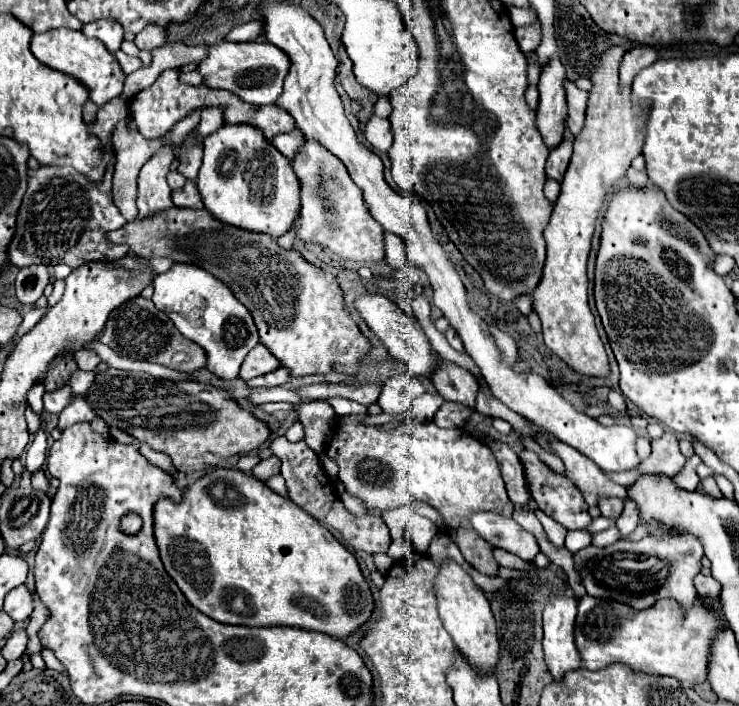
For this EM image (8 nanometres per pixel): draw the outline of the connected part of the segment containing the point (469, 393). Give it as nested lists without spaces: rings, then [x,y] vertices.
[[[443,359],[439,363],[439,369],[435,371],[435,375],[431,377],[431,381],[433,381],[437,393],[445,401],[455,401],[469,409],[475,409],[479,383],[469,371],[463,371],[459,365]]]

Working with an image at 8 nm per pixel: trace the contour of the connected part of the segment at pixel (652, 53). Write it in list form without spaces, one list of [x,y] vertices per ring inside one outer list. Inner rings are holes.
[[[635,47],[631,49],[621,63],[621,85],[631,85],[633,75],[639,73],[639,69],[655,63],[659,59],[659,53],[655,47]]]

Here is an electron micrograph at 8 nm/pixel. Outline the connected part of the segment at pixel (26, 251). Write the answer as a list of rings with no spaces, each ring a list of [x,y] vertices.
[[[113,161],[107,165],[103,183],[91,183],[79,173],[61,173],[61,167],[45,167],[41,165],[39,169],[29,171],[29,187],[23,197],[21,209],[17,213],[17,227],[15,235],[7,247],[7,259],[11,265],[17,267],[29,267],[29,265],[69,265],[71,269],[81,267],[83,263],[91,259],[107,259],[107,261],[117,261],[129,253],[127,245],[113,245],[107,239],[107,231],[121,229],[127,221],[119,213],[119,209],[113,203],[111,197],[111,181],[113,181]]]

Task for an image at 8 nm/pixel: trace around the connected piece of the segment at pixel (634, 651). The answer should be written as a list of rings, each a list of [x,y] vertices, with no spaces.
[[[585,595],[579,601],[579,613],[575,623],[575,643],[583,657],[583,667],[589,671],[601,671],[613,663],[631,667],[633,673],[669,675],[679,681],[703,683],[709,671],[711,645],[719,629],[723,627],[723,611],[719,599],[697,595],[685,619],[669,619],[671,611],[681,611],[675,599],[659,599],[649,609],[635,611],[633,607],[613,601],[595,599]]]

